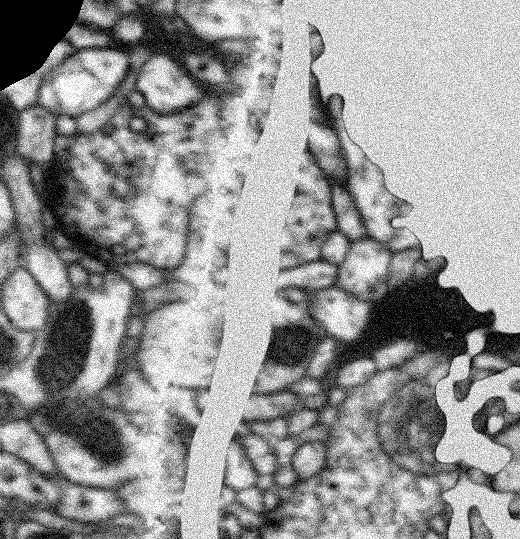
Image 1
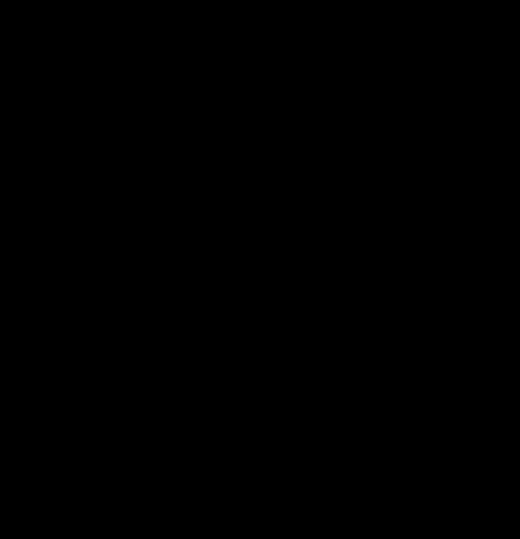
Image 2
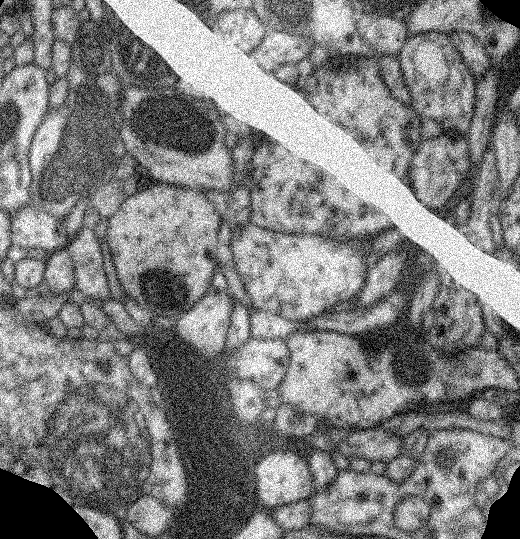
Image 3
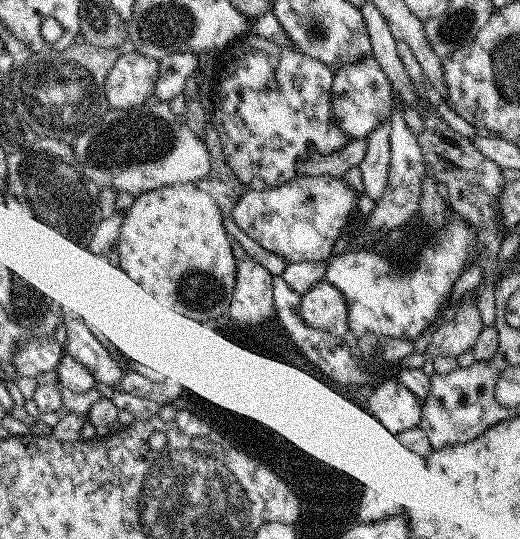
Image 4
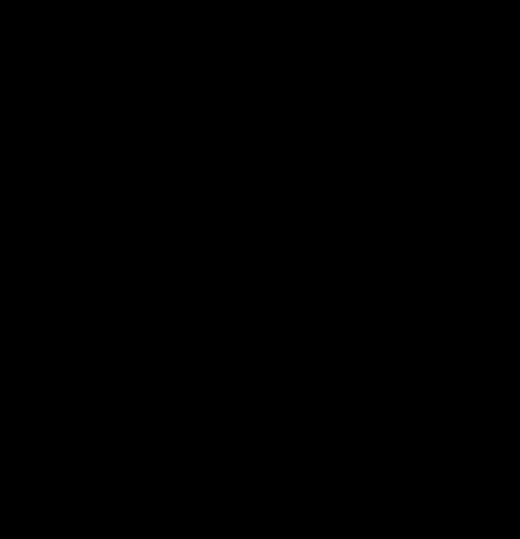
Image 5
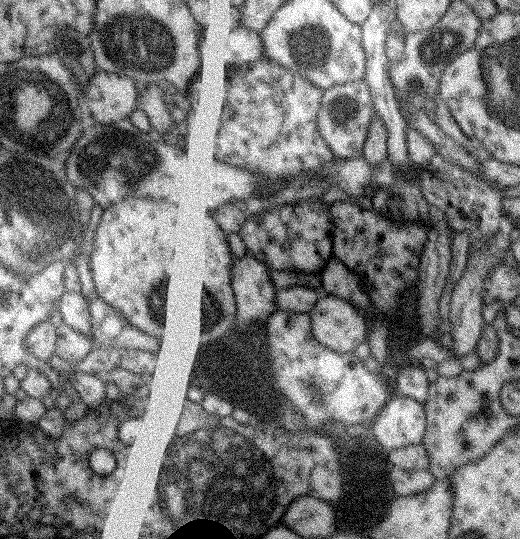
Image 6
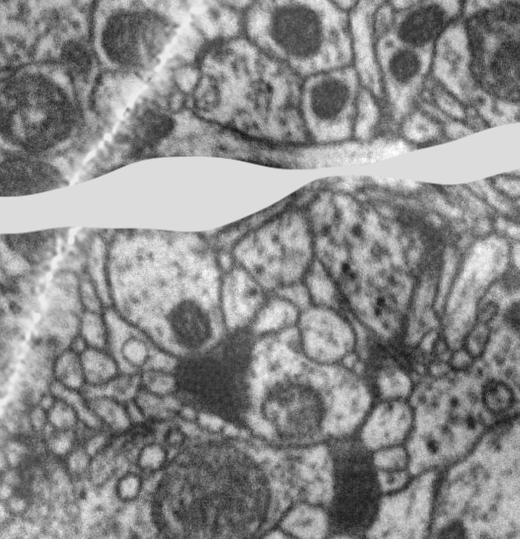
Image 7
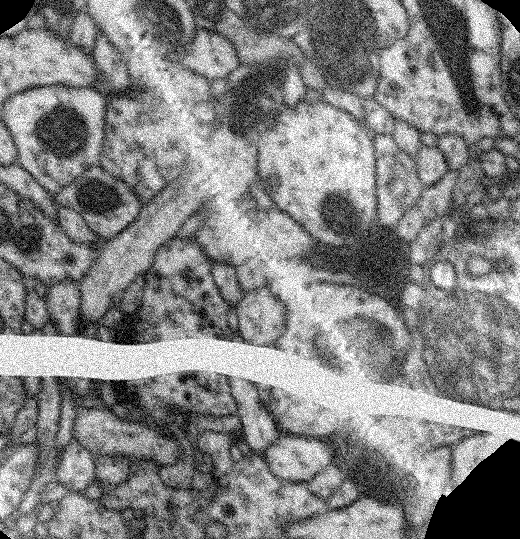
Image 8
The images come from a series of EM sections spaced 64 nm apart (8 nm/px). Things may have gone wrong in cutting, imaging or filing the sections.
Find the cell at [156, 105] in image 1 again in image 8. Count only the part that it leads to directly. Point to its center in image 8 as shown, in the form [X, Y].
[108, 205]

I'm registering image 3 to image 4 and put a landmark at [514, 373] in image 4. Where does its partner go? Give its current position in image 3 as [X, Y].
[413, 500]

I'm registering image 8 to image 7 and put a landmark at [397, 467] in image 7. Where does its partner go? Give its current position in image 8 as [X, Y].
[327, 495]

